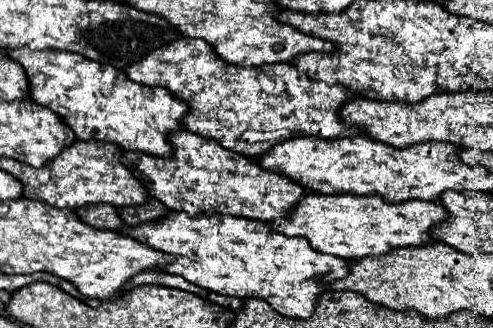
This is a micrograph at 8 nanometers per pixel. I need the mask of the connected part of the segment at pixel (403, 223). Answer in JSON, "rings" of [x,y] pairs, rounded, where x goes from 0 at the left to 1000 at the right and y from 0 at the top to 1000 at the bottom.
{"rings":[[[625,591],[625,604],[617,604],[600,640],[592,640],[592,665],[560,665],[560,677],[544,677],[544,689],[576,720],[621,726],[641,768],[698,793],[722,793],[738,780],[783,774],[815,750],[872,744],[872,695],[901,665],[909,665],[909,652],[884,616],[824,610],[811,622],[787,622],[767,591]]]}

